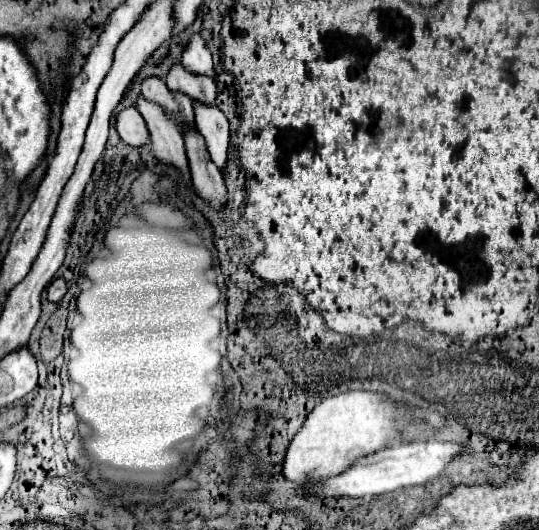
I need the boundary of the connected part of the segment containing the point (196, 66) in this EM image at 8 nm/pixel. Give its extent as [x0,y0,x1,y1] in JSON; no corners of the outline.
[181,35,217,83]

